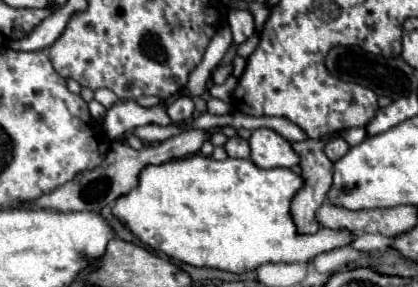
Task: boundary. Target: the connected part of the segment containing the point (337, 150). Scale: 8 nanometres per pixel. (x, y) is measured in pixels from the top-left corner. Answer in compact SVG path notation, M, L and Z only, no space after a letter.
M340 136L334 138L334 140L330 140L330 142L326 142L326 146L324 146L324 152L326 152L326 156L328 156L332 162L340 160L348 150L350 150L350 146L348 146L346 140L340 138Z

